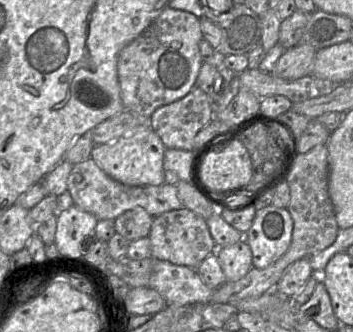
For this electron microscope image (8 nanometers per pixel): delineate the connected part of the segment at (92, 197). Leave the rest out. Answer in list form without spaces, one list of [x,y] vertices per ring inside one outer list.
[[[91,157],[73,166],[67,180],[67,187],[74,205],[93,214],[98,220],[114,220],[122,213],[135,207],[144,208],[153,217],[167,211],[183,208],[175,184],[164,182],[157,186],[125,185],[108,176]]]

